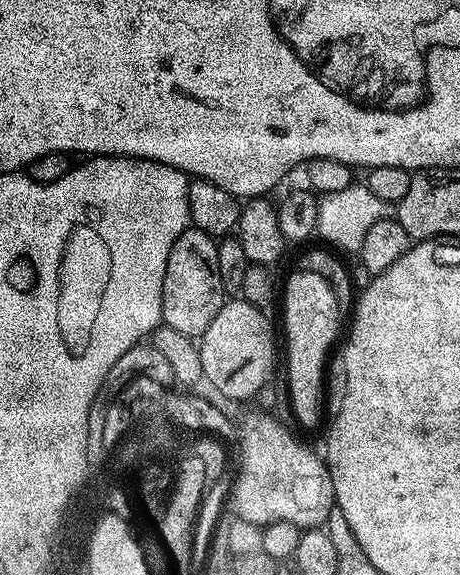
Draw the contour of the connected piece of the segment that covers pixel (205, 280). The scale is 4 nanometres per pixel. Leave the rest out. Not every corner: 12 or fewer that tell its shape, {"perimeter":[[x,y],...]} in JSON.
{"perimeter":[[215,237],[172,242],[162,324],[201,338],[227,299]]}

